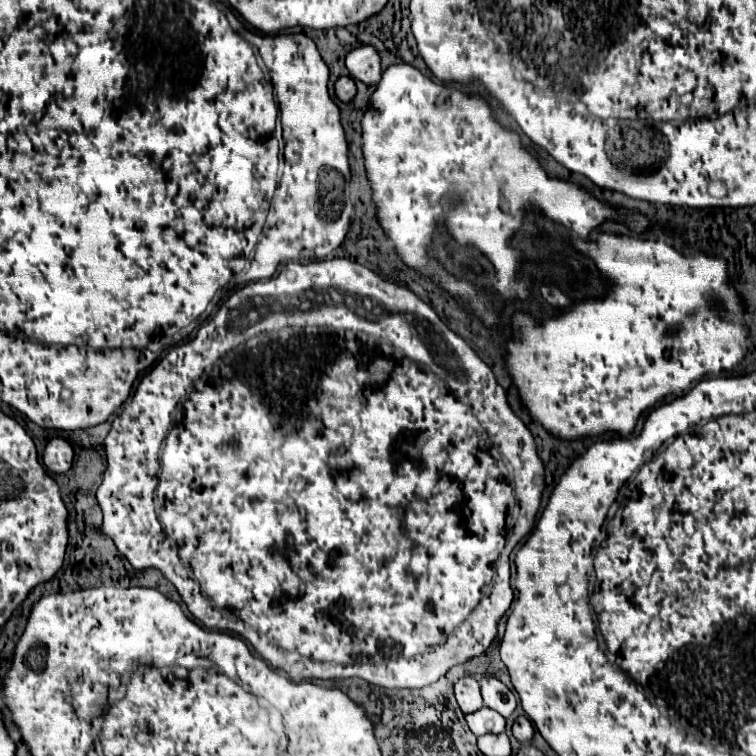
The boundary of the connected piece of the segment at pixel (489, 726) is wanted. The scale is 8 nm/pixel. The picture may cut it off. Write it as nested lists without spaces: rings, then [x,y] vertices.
[[[480,708],[478,712],[466,714],[466,722],[474,736],[500,734],[500,732],[504,732],[504,726],[506,726],[506,720],[502,716],[498,716],[498,712],[492,712],[488,708]]]

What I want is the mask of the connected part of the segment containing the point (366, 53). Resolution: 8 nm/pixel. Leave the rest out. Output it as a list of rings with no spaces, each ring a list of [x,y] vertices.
[[[360,46],[360,48],[350,50],[346,54],[344,64],[346,64],[350,76],[364,84],[378,84],[378,80],[382,76],[380,56],[372,46]]]

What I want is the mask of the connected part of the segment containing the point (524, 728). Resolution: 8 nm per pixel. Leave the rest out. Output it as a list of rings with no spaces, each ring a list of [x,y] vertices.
[[[520,716],[520,718],[516,718],[516,722],[512,726],[512,734],[522,744],[530,742],[532,736],[534,736],[534,726],[532,726],[532,722],[526,716]]]

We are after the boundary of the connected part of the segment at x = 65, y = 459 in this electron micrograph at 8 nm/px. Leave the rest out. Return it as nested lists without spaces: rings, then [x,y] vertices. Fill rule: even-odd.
[[[52,438],[46,444],[44,454],[42,454],[44,466],[54,474],[68,472],[72,466],[72,458],[74,458],[74,450],[72,450],[70,442],[66,442],[64,438]]]

